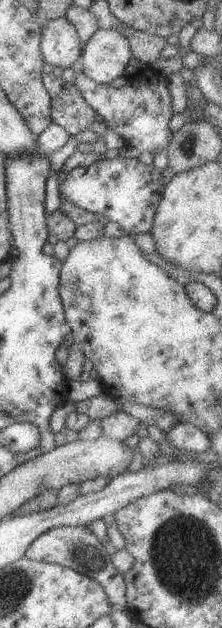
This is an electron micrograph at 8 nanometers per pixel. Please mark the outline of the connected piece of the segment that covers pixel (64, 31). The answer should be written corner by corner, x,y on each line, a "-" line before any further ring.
66,16
42,27
40,47
44,62
63,69
70,68
80,60
84,48
75,25

